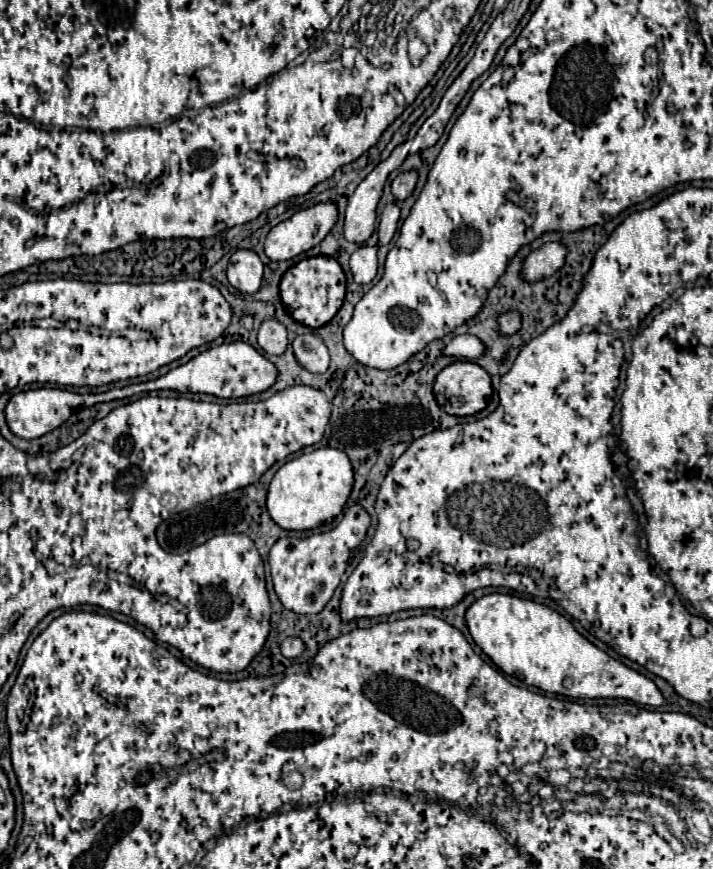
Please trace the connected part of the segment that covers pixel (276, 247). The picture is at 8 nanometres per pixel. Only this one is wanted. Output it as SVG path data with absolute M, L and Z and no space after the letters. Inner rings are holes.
M326 201L326 203L316 203L308 209L302 209L298 213L294 213L290 219L278 223L276 227L270 229L268 237L266 237L266 255L272 259L272 261L286 261L286 259L292 259L308 249L312 249L314 245L318 245L328 233L330 229L336 225L338 221L338 207L336 203L332 201Z

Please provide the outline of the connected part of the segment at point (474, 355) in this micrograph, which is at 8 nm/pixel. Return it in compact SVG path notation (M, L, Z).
M458 335L446 345L444 355L476 361L478 357L484 355L484 351L486 351L486 345L478 337L474 337L474 335Z

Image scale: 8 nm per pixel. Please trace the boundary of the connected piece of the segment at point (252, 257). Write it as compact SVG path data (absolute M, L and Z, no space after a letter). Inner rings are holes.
M238 249L230 257L228 265L228 281L232 287L236 287L240 293L256 293L262 283L262 261L260 257L250 249Z

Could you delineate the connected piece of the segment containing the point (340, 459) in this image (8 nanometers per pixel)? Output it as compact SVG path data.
M314 449L288 461L278 469L268 487L270 517L288 531L308 531L338 517L350 497L354 471L348 455L340 449Z

